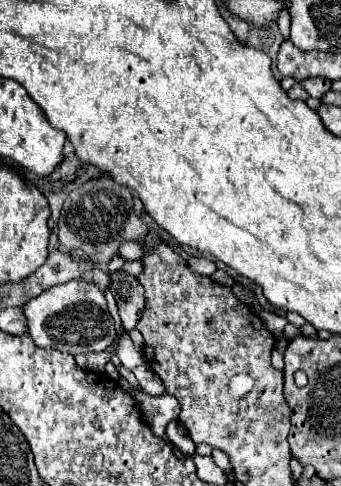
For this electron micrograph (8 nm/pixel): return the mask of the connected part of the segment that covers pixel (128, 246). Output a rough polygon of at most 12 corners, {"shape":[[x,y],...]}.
{"shape":[[124,242],[118,254],[124,260],[140,260],[144,248],[140,242]]}

